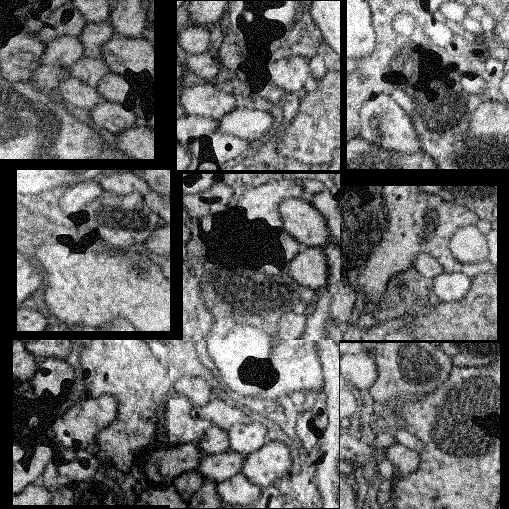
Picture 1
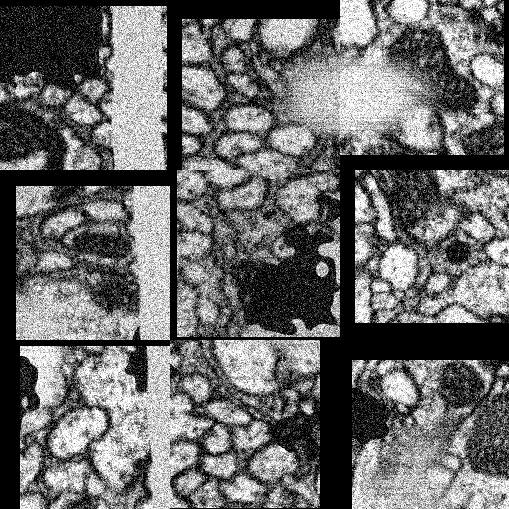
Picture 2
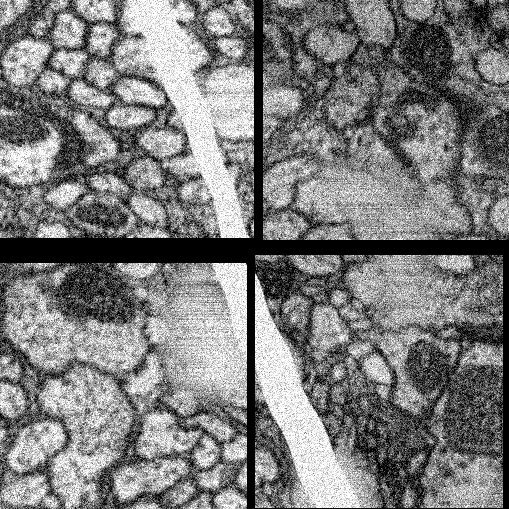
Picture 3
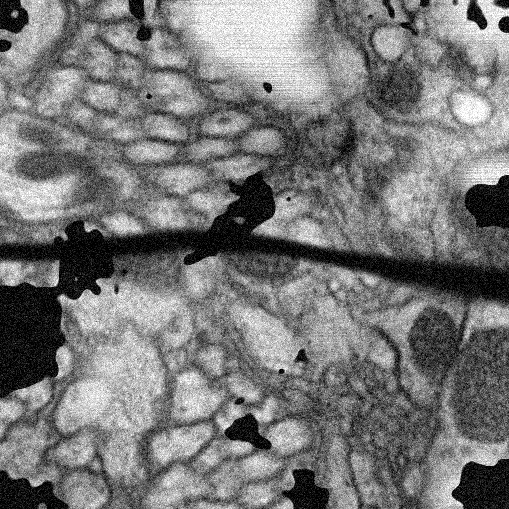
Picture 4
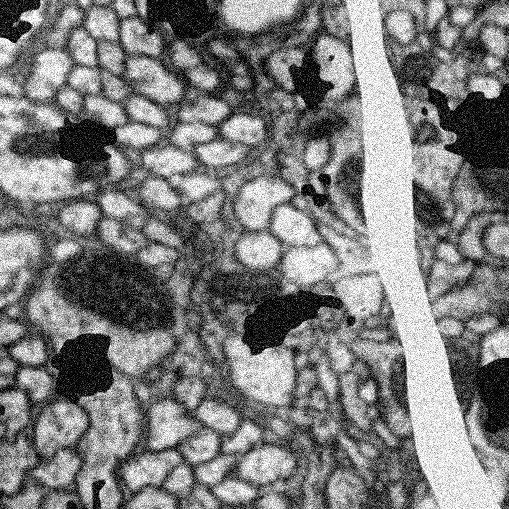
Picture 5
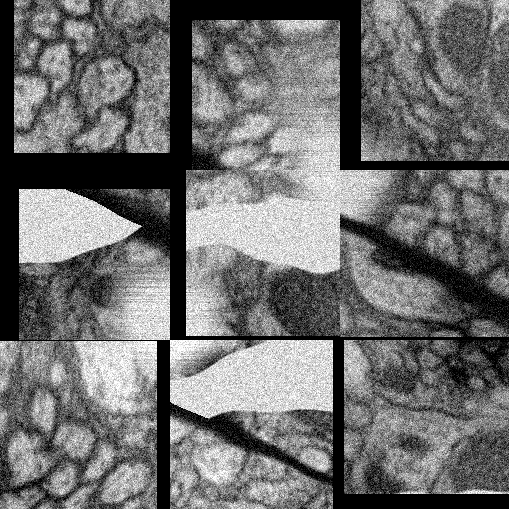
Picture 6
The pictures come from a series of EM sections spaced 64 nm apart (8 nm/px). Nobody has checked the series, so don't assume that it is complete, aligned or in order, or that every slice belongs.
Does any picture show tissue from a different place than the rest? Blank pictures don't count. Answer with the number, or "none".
none

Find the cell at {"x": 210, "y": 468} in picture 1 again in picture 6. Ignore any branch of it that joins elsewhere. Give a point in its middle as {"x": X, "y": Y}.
{"x": 83, "y": 498}

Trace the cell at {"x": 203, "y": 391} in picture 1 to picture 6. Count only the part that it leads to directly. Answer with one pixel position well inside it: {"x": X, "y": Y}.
{"x": 43, "y": 409}

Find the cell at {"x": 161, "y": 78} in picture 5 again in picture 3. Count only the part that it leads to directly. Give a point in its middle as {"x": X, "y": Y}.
{"x": 145, "y": 57}

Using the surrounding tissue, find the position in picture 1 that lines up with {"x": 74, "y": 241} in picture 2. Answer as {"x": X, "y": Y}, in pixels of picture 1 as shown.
{"x": 98, "y": 215}

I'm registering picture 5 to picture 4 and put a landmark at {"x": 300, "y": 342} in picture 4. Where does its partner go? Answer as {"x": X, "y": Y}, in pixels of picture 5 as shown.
{"x": 285, "y": 366}

